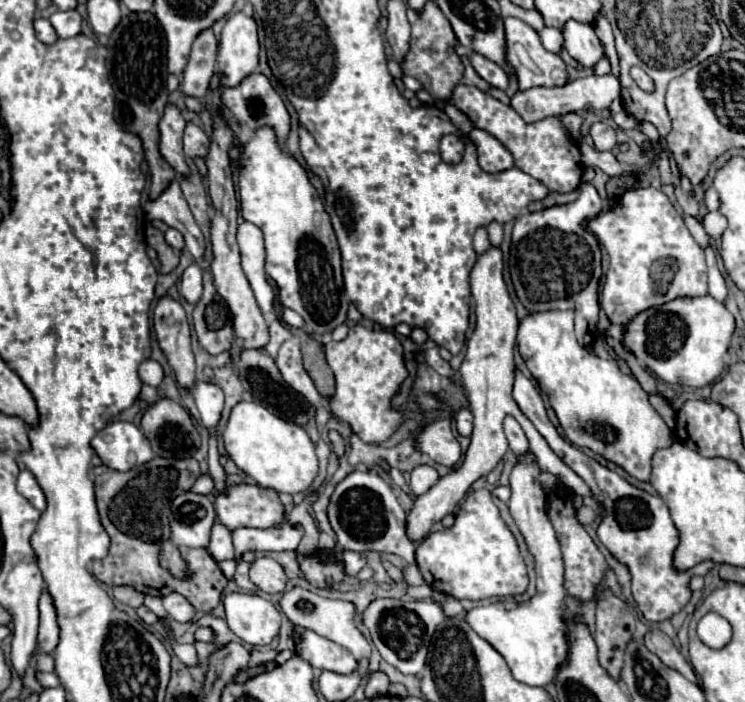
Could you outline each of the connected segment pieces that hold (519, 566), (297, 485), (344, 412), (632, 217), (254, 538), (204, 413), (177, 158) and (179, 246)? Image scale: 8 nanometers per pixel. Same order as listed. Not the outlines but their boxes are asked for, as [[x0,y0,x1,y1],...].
[[415,490,529,602],[223,402,319,492],[325,324,409,444],[589,186,707,326],[233,520,303,562],[191,380,223,432],[159,106,191,178],[165,228,185,250]]

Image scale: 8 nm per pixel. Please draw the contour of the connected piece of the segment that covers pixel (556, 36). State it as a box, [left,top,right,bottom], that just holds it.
[539,26,563,54]

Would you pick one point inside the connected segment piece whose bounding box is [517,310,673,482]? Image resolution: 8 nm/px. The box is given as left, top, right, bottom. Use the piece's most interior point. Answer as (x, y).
(594, 401)

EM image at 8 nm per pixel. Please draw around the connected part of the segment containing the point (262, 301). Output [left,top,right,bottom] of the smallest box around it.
[237,222,273,312]

